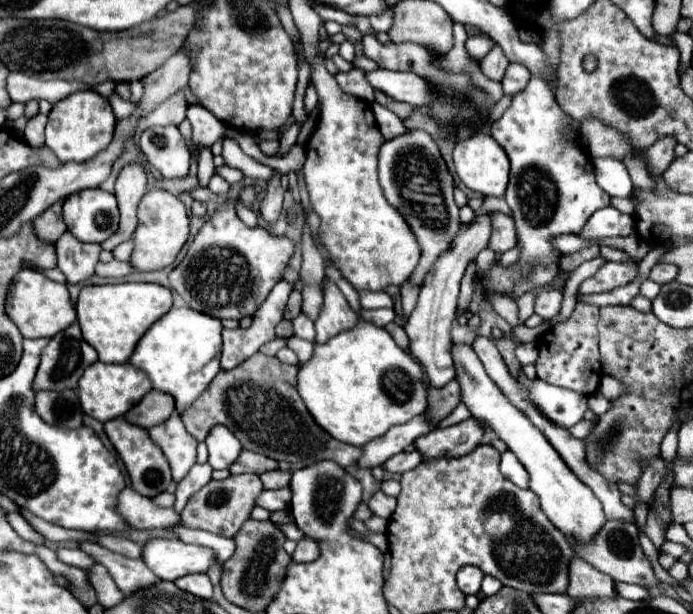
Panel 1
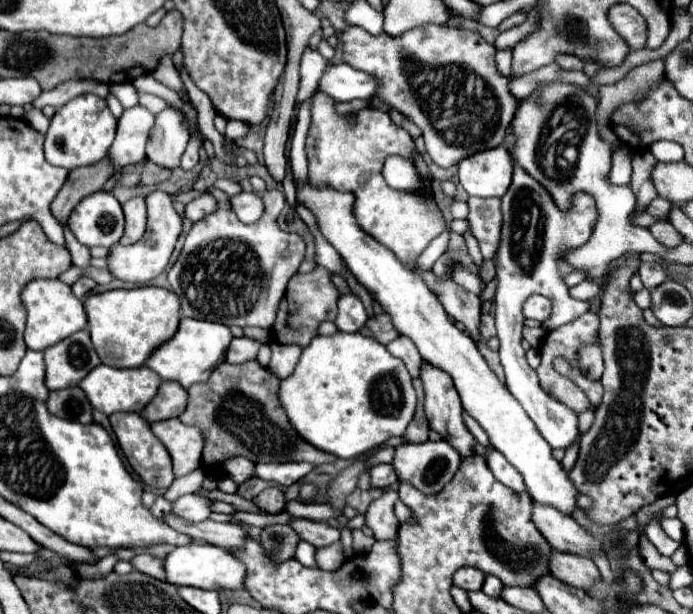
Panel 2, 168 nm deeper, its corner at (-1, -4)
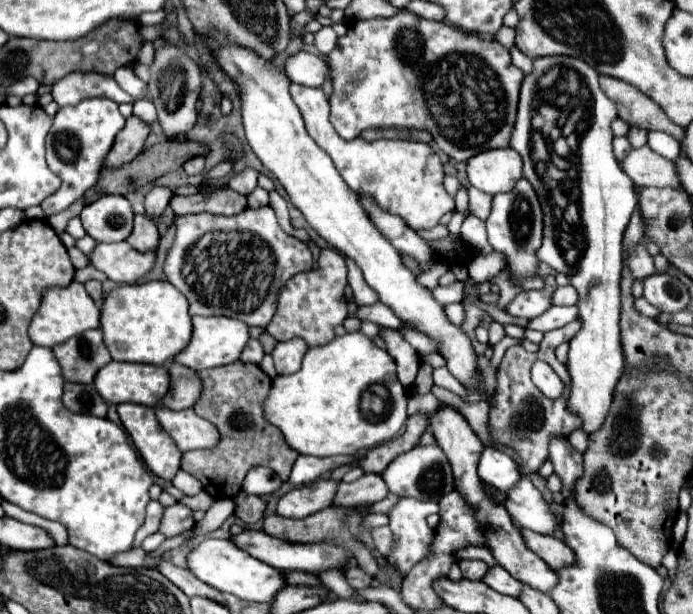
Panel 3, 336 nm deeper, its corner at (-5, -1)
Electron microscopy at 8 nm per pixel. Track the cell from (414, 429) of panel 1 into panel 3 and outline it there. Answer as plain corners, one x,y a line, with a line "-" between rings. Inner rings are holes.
317,480
311,486
301,486
285,494
277,504
277,514
285,518
305,518
323,508
333,506
341,480

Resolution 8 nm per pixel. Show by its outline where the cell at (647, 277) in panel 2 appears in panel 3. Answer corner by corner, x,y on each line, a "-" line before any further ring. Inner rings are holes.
637,246
637,250
633,250
633,258
629,258
629,268
633,278
637,280
645,280
657,272
653,264
653,256
647,252
645,246

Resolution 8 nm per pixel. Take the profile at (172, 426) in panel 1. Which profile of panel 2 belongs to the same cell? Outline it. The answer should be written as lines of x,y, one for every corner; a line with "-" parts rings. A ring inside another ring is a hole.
165,419
151,423
151,429
171,453
175,477
189,475
199,467
201,451
205,445
205,437
201,429
193,425
185,425
179,419

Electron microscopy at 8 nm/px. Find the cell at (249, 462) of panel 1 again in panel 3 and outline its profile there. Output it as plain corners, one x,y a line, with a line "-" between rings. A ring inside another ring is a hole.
299,456
291,468
289,474
289,484
293,486
301,486
301,484
309,484
315,478
323,476
329,470
335,470
343,464
353,462
353,456
329,456
329,458
317,458
317,456

